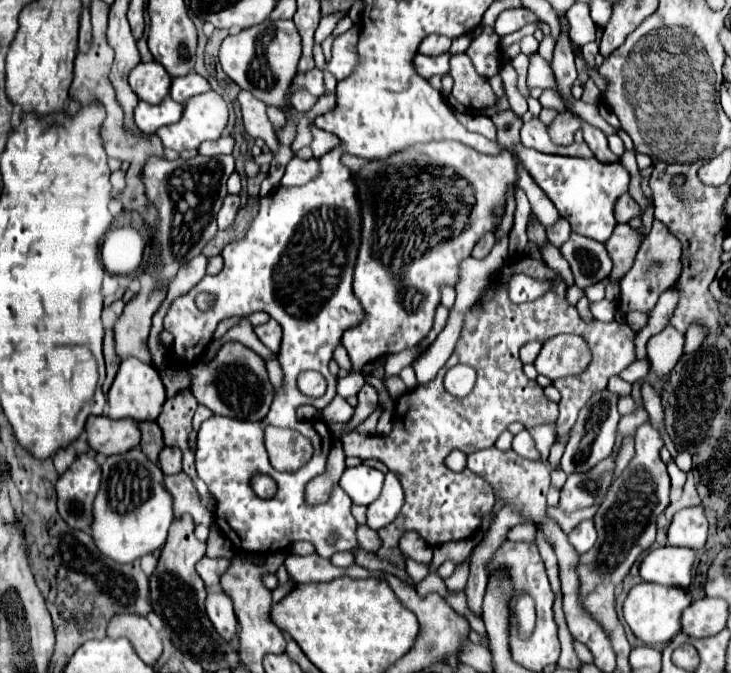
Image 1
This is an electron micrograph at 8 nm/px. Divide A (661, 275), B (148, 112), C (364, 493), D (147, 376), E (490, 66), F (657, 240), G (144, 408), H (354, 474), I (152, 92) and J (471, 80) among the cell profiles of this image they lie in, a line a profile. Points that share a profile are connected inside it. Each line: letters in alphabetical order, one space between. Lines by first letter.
A F
B
C H
D G
E
I
J

